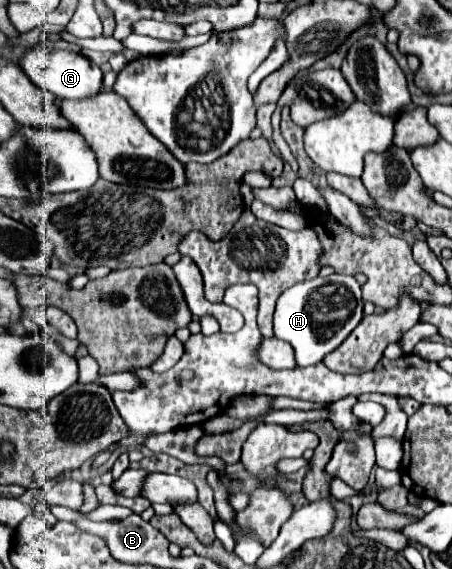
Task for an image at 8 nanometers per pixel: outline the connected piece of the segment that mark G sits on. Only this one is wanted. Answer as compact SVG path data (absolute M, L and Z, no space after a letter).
M37 45L21 55L19 67L25 71L25 75L45 89L47 93L59 97L59 99L85 99L87 95L95 95L101 91L101 69L91 59L83 57L81 53L63 51L63 49L49 49L47 45Z

